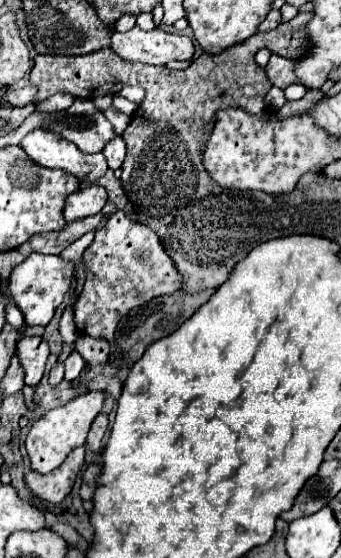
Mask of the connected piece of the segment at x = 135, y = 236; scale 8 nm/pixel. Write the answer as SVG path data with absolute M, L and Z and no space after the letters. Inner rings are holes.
M114 213L108 223L104 227L100 227L96 231L94 241L90 243L90 247L84 251L84 263L86 263L86 283L84 283L84 291L78 297L78 303L74 307L74 321L76 321L76 329L84 335L92 335L92 337L106 337L110 341L110 345L114 343L114 329L118 325L118 321L136 305L142 305L154 297L160 295L172 295L178 287L180 287L180 275L172 265L172 259L166 255L166 251L160 245L158 235L136 223L130 221L124 213Z

